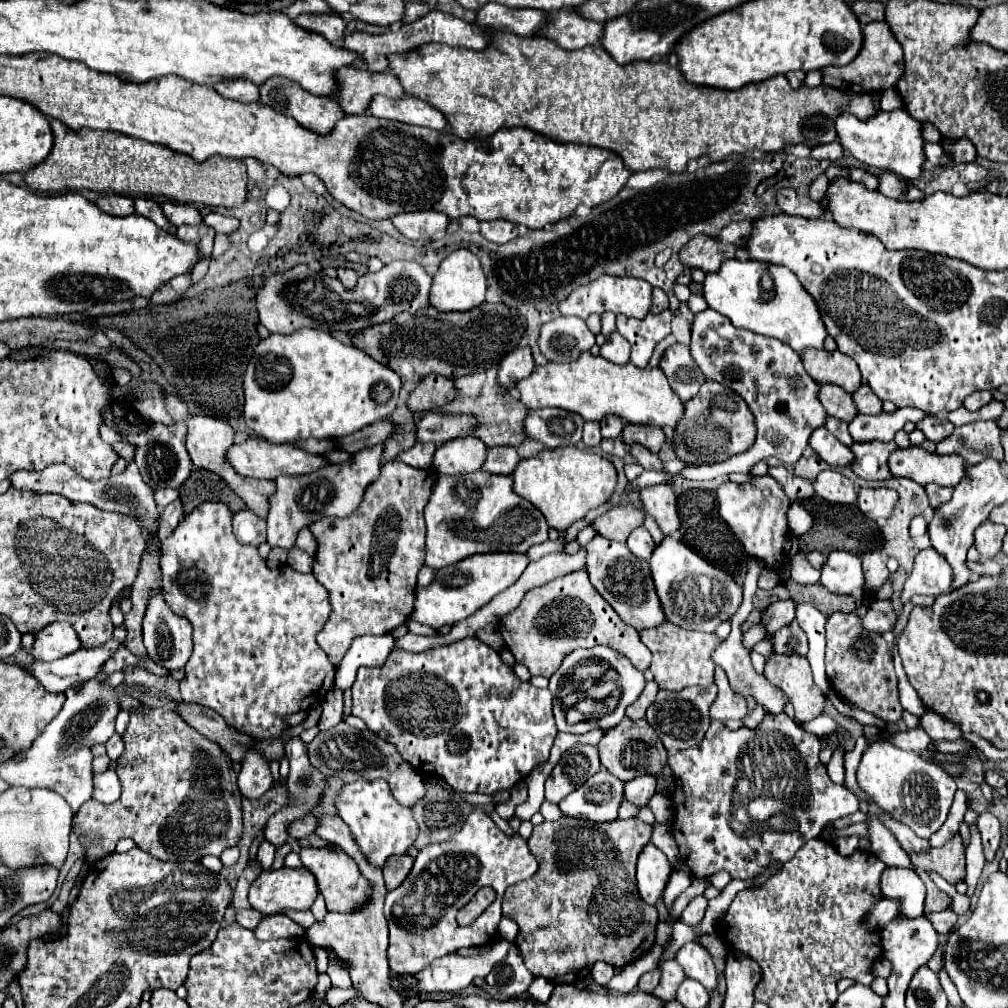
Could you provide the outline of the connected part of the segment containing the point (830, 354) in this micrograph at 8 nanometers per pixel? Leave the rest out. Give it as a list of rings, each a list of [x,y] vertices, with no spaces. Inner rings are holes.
[[[804,349],[800,353],[806,373],[818,383],[840,385],[846,393],[854,393],[860,387],[860,369],[858,365],[840,351],[826,349]]]

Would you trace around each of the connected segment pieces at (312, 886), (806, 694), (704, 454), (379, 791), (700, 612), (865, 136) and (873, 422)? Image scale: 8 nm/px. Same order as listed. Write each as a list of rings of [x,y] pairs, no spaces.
[[[306,869],[262,871],[248,891],[248,901],[262,915],[274,915],[284,909],[310,909],[318,895],[314,875]]]
[[[772,655],[766,659],[764,677],[778,685],[794,705],[798,721],[812,721],[822,715],[826,697],[812,679],[812,669],[802,655]]]
[[[706,381],[698,395],[686,401],[684,419],[680,421],[680,429],[676,429],[678,457],[688,463],[720,463],[730,459],[732,455],[744,453],[754,443],[756,429],[752,421],[752,413],[744,399],[730,389],[728,385]]]
[[[360,779],[346,783],[338,793],[336,809],[338,817],[350,827],[352,839],[356,841],[364,859],[376,869],[382,869],[388,857],[404,855],[410,847],[414,847],[414,841],[418,837],[418,823],[414,821],[412,811],[394,799],[386,779]]]
[[[666,537],[654,547],[648,563],[666,621],[682,629],[712,633],[722,621],[730,619],[742,603],[742,587],[728,573],[704,561],[688,545],[674,537]]]
[[[876,109],[876,113],[868,121],[862,121],[852,113],[842,113],[836,119],[836,133],[840,145],[864,165],[892,171],[902,179],[916,179],[922,171],[924,141],[920,135],[920,123],[912,115],[908,115],[906,109],[894,109],[894,111]]]
[[[902,407],[894,413],[878,413],[878,415],[856,415],[850,421],[850,435],[854,441],[868,443],[868,441],[892,441],[894,435],[904,427],[904,423],[920,421],[926,413],[920,409]]]

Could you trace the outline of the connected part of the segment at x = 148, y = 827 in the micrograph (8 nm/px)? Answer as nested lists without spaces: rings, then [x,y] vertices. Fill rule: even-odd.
[[[144,703],[144,709],[146,713],[140,715],[140,713],[134,713],[130,711],[130,723],[122,735],[124,739],[124,745],[126,745],[126,751],[122,753],[122,757],[116,761],[116,773],[118,773],[118,779],[122,783],[122,795],[116,803],[112,805],[102,805],[102,803],[96,803],[94,799],[86,801],[86,805],[78,811],[74,823],[72,823],[72,831],[78,835],[78,839],[82,841],[82,835],[88,833],[88,831],[96,831],[104,837],[104,843],[100,847],[86,847],[84,845],[84,851],[86,851],[86,857],[90,861],[98,861],[100,857],[108,855],[108,853],[114,853],[116,849],[116,843],[122,839],[122,837],[130,837],[136,841],[136,845],[142,849],[142,851],[148,851],[150,855],[154,855],[156,859],[162,859],[162,861],[200,861],[204,855],[220,855],[224,849],[228,847],[234,847],[238,845],[240,837],[242,837],[242,805],[240,805],[240,799],[242,799],[242,793],[238,789],[238,775],[234,773],[232,769],[232,761],[230,757],[212,741],[208,741],[202,733],[198,733],[196,729],[192,729],[190,725],[186,725],[174,711],[166,711],[166,709],[158,709],[158,707],[150,707]]]

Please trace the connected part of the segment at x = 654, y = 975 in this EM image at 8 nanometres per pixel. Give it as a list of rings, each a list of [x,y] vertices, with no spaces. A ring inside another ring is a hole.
[[[654,969],[654,971],[650,971],[650,973],[644,973],[644,975],[640,977],[640,981],[638,981],[638,989],[640,989],[640,991],[646,991],[646,993],[652,993],[654,987],[658,985],[658,979],[660,979],[660,971],[658,971],[658,969]]]

